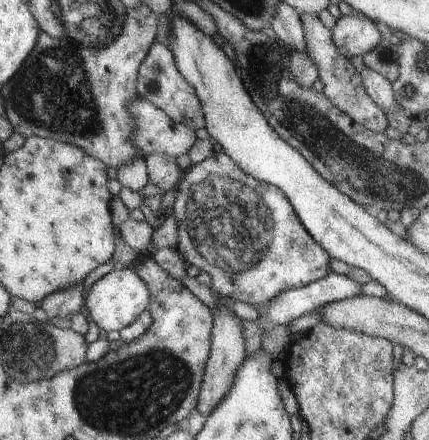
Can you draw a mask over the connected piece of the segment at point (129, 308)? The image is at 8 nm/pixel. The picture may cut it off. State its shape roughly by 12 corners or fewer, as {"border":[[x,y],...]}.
{"border":[[128,267],[97,280],[85,300],[94,323],[121,331],[149,309]]}

